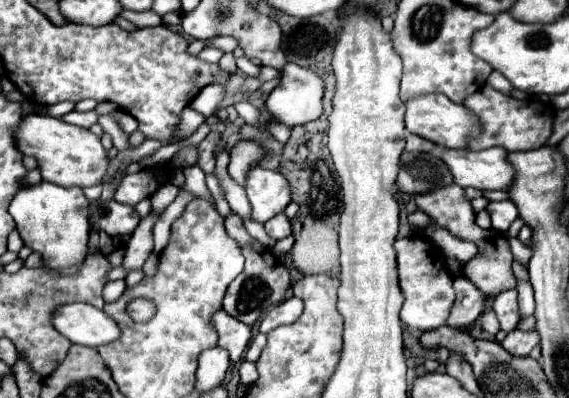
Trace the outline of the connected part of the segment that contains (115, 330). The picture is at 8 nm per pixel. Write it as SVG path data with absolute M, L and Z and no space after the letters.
M85 302L59 306L53 314L53 326L73 344L91 348L111 344L121 336L121 328L111 316Z

